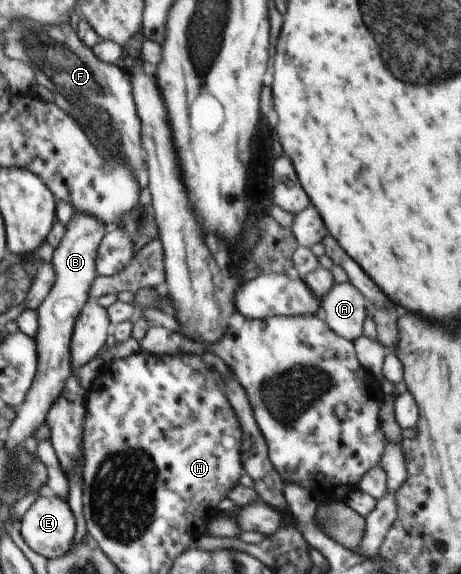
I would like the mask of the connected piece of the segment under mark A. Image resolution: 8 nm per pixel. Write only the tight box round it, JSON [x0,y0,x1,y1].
[320,281,368,341]

